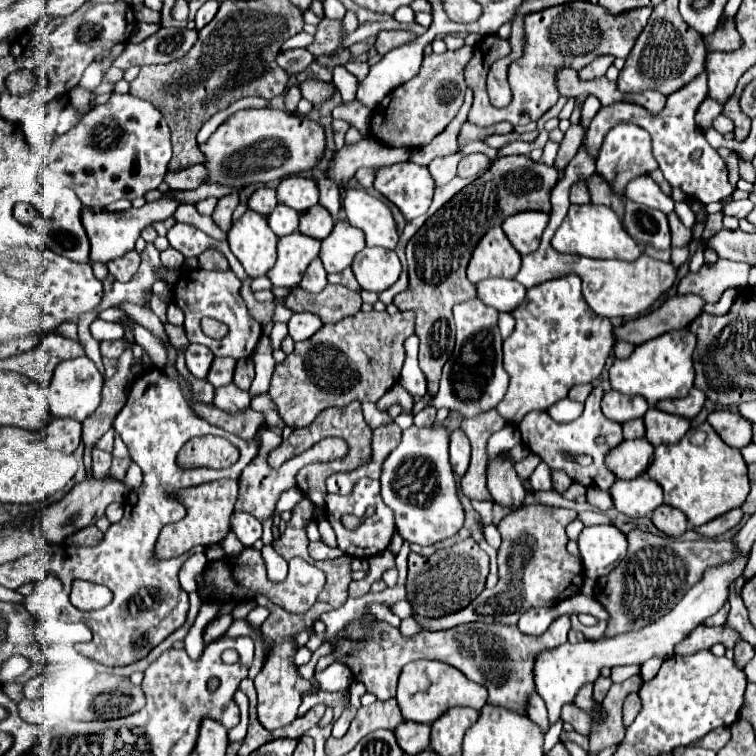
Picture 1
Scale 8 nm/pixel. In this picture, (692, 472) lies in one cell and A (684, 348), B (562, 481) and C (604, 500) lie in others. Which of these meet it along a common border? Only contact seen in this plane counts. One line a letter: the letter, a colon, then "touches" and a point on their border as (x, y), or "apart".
A: apart
B: apart
C: apart

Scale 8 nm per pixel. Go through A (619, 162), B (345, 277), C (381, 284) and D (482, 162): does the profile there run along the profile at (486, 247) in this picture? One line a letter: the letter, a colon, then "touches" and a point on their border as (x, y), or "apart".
A: apart
B: apart
C: apart
D: apart

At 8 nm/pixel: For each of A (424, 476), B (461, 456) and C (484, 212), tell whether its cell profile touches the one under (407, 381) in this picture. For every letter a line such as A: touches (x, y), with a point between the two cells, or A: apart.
A: apart
B: apart
C: touches (418, 362)

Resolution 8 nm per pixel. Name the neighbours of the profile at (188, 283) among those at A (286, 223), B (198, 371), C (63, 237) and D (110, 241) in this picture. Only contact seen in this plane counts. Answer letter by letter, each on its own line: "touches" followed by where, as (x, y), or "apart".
A: apart
B: touches (204, 346)
C: apart
D: apart

